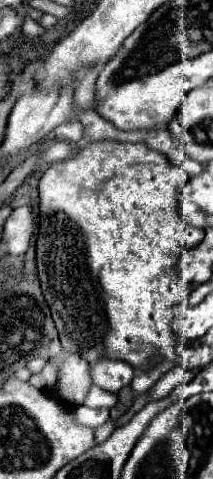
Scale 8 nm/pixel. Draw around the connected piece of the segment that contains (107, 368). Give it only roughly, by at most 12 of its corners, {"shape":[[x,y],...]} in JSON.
{"shape":[[101,357],[89,375],[101,389],[119,393],[135,369],[125,361]]}

